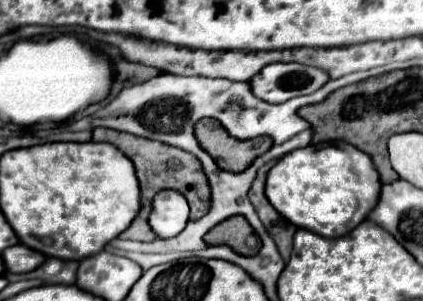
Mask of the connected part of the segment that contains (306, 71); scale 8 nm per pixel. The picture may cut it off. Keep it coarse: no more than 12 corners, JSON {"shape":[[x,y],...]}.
{"shape":[[270,63],[250,79],[254,97],[282,103],[330,77],[300,63]]}

